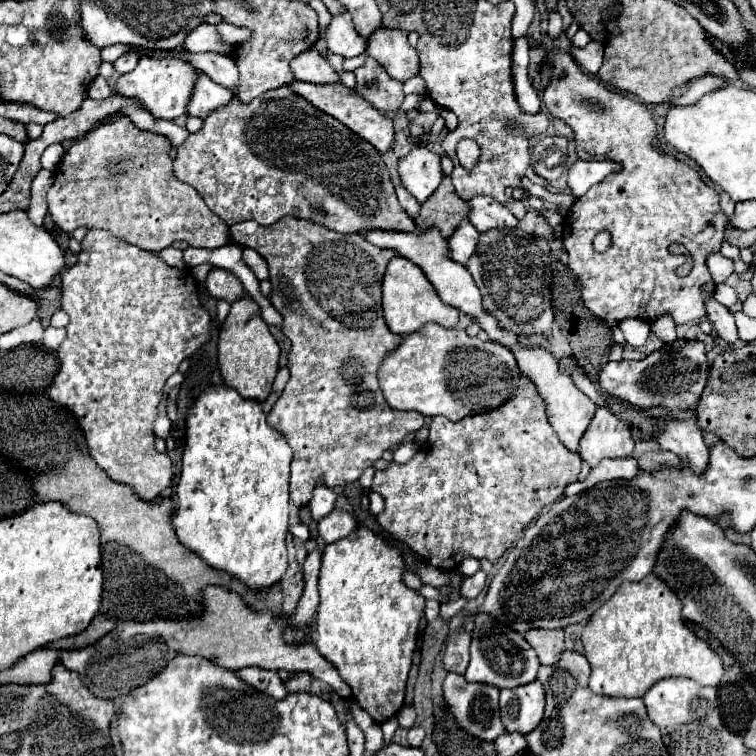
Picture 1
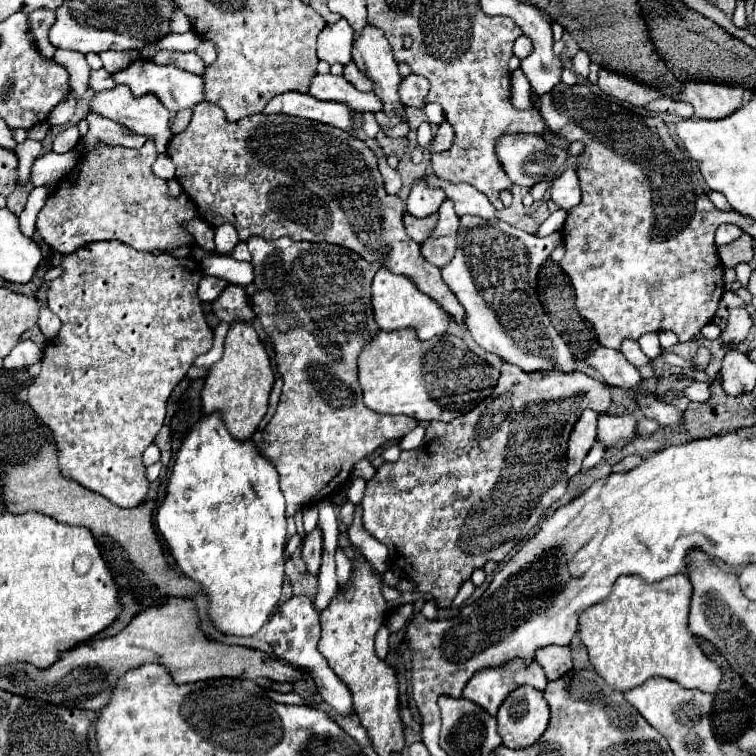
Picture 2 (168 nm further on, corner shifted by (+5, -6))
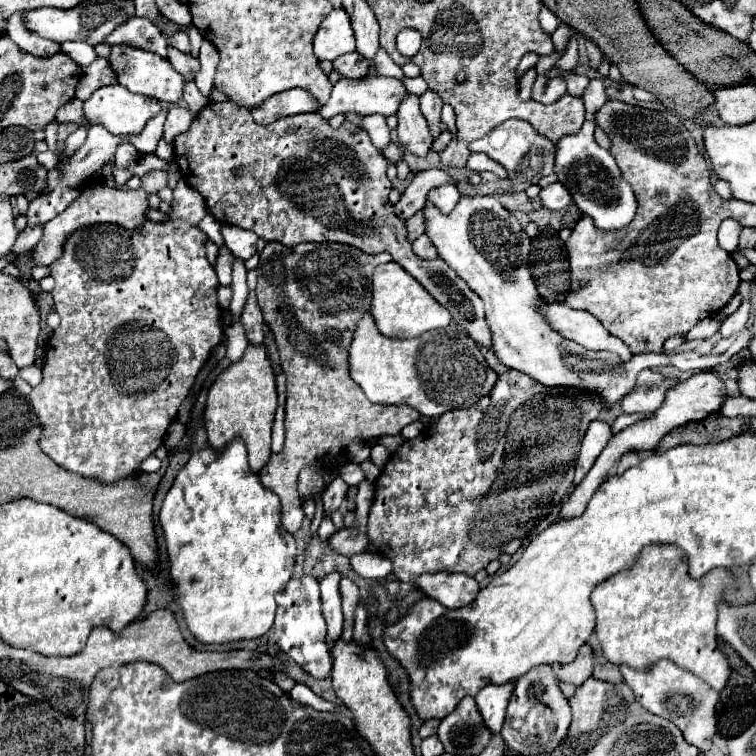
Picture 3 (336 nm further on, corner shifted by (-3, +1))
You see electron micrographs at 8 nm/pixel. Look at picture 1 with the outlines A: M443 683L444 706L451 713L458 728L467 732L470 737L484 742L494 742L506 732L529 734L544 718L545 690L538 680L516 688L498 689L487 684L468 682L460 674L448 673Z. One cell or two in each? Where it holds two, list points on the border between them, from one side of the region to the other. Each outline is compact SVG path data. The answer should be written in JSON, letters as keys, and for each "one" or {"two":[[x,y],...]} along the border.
{"A":{"two":[[499,689],[498,709],[500,721],[506,731]]}}

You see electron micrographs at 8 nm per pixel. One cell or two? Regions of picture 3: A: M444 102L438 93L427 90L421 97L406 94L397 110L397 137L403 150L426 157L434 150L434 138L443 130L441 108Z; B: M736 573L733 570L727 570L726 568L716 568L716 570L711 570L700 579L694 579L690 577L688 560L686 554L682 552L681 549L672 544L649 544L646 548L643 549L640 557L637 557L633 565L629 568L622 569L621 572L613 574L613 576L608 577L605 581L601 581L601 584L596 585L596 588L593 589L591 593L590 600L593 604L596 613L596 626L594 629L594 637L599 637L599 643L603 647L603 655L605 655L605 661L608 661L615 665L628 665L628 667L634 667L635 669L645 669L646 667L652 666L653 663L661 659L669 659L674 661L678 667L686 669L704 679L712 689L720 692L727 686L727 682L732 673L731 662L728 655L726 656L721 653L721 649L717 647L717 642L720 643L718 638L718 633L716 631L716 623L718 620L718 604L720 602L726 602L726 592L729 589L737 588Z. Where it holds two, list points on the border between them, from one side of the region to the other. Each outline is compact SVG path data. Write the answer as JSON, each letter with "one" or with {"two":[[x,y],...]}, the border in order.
{"A":{"two":[[420,97],[420,112],[433,138]]},"B":"one"}

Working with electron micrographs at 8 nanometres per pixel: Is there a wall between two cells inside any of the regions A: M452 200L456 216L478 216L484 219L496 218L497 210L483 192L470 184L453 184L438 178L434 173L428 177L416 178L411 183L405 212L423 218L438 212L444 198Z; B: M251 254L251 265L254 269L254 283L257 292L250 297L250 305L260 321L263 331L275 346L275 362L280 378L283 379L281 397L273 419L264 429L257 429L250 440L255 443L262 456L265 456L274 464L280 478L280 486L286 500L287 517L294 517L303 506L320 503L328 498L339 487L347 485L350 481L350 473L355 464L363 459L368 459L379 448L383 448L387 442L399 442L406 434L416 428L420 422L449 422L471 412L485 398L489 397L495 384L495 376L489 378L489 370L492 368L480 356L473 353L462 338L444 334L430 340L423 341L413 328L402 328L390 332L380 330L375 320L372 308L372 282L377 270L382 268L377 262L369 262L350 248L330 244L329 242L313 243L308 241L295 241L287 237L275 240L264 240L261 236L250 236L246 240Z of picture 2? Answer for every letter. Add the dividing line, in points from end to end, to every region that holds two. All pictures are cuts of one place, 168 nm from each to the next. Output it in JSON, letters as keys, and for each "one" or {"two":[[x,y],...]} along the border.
{"A":{"two":[[428,177],[427,182],[431,186],[439,187],[446,196]]},"B":{"two":[[379,330],[357,357],[362,402],[378,413],[403,413],[419,422]]}}

